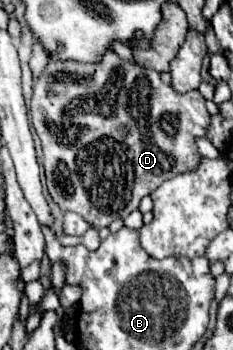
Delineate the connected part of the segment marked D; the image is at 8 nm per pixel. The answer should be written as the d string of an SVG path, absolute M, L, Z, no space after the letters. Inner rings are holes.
M112 50L104 52L102 60L92 64L56 60L50 56L46 68L34 82L30 114L42 142L46 184L52 200L62 210L80 214L94 228L106 228L112 220L126 218L138 208L140 200L154 192L162 182L180 172L192 170L200 158L194 138L204 136L206 126L210 124L204 96L200 96L198 90L178 94L160 80L156 70L128 62ZM66 122L76 126L76 138L66 138Z

